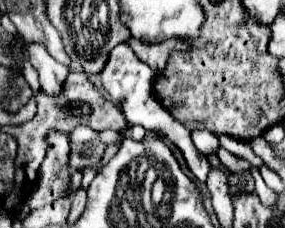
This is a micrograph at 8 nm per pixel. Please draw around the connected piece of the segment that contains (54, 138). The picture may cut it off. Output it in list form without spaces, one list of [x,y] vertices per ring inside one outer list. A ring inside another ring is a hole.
[[[53,130],[49,134],[49,150],[39,170],[39,182],[29,196],[27,204],[31,210],[51,204],[57,196],[65,194],[69,188],[69,136]]]

